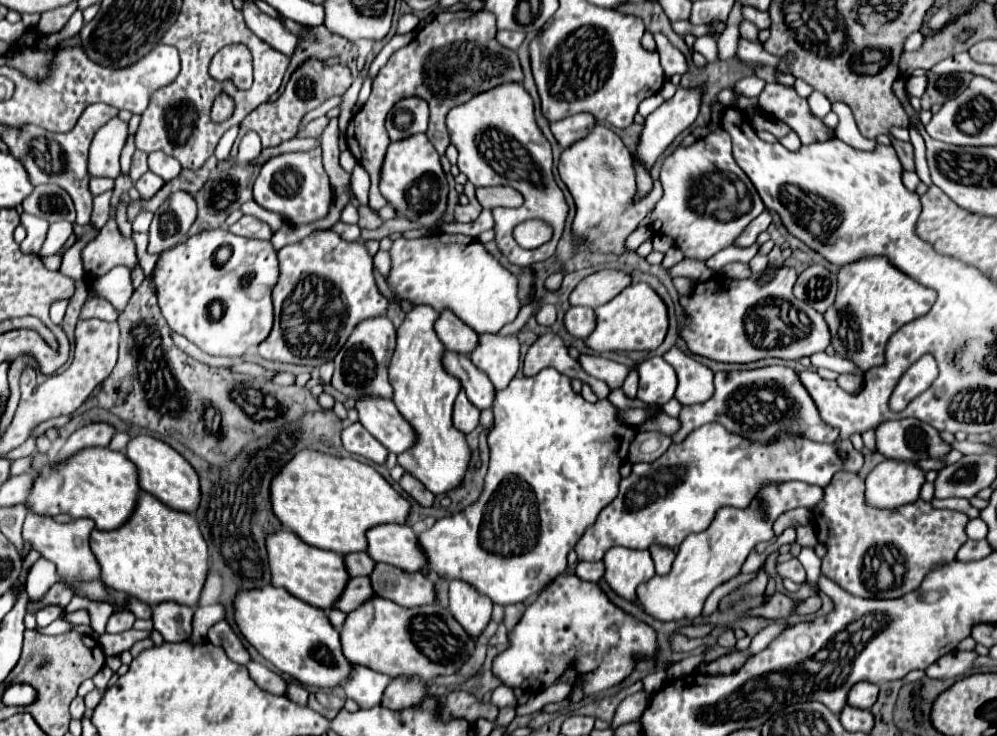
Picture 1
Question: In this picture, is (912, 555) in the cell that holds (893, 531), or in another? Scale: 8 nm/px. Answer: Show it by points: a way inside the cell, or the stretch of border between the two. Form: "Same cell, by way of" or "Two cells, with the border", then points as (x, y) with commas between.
Same cell, by way of (903, 542)

